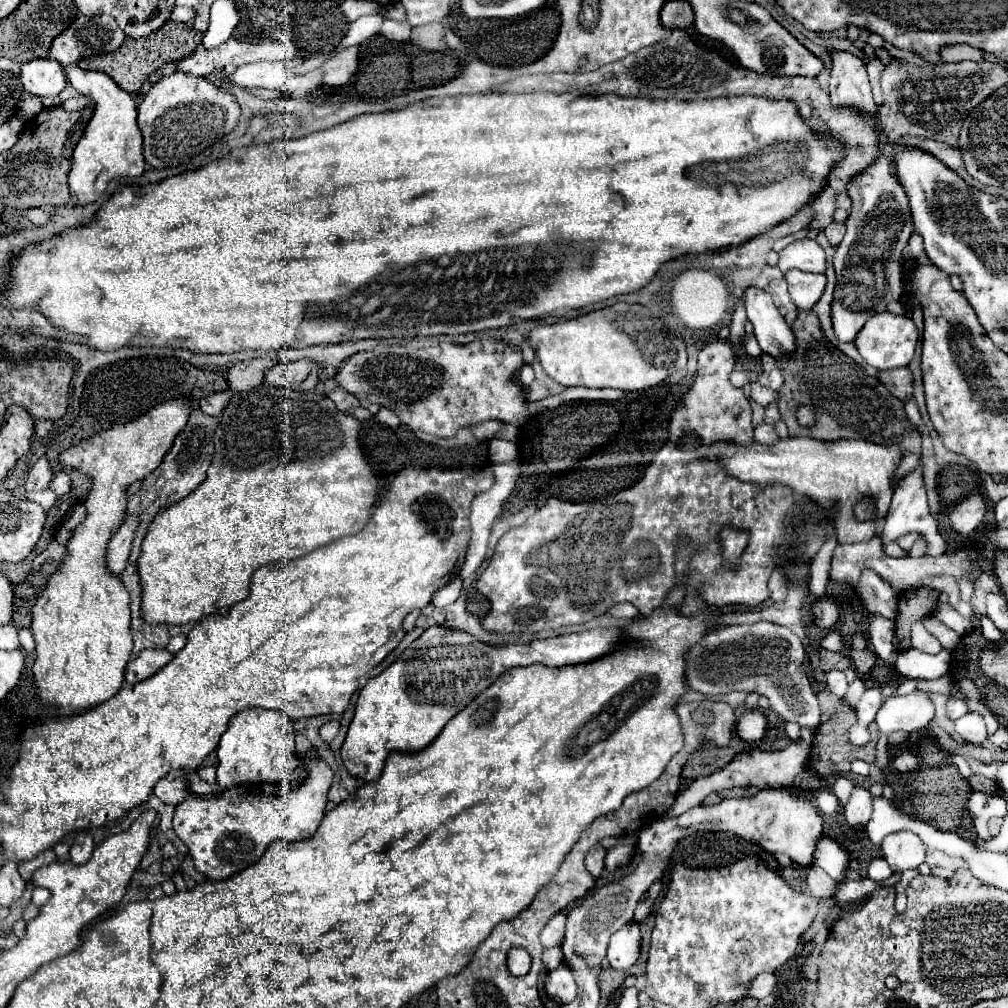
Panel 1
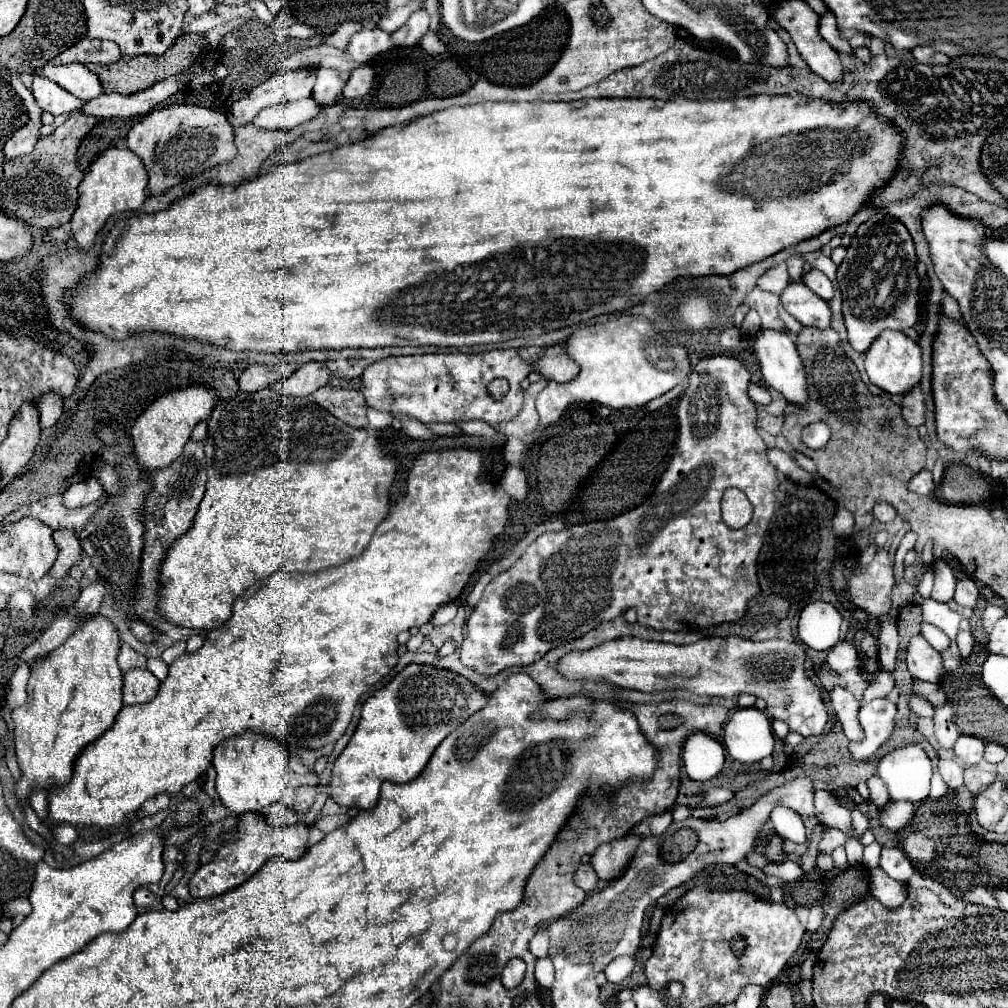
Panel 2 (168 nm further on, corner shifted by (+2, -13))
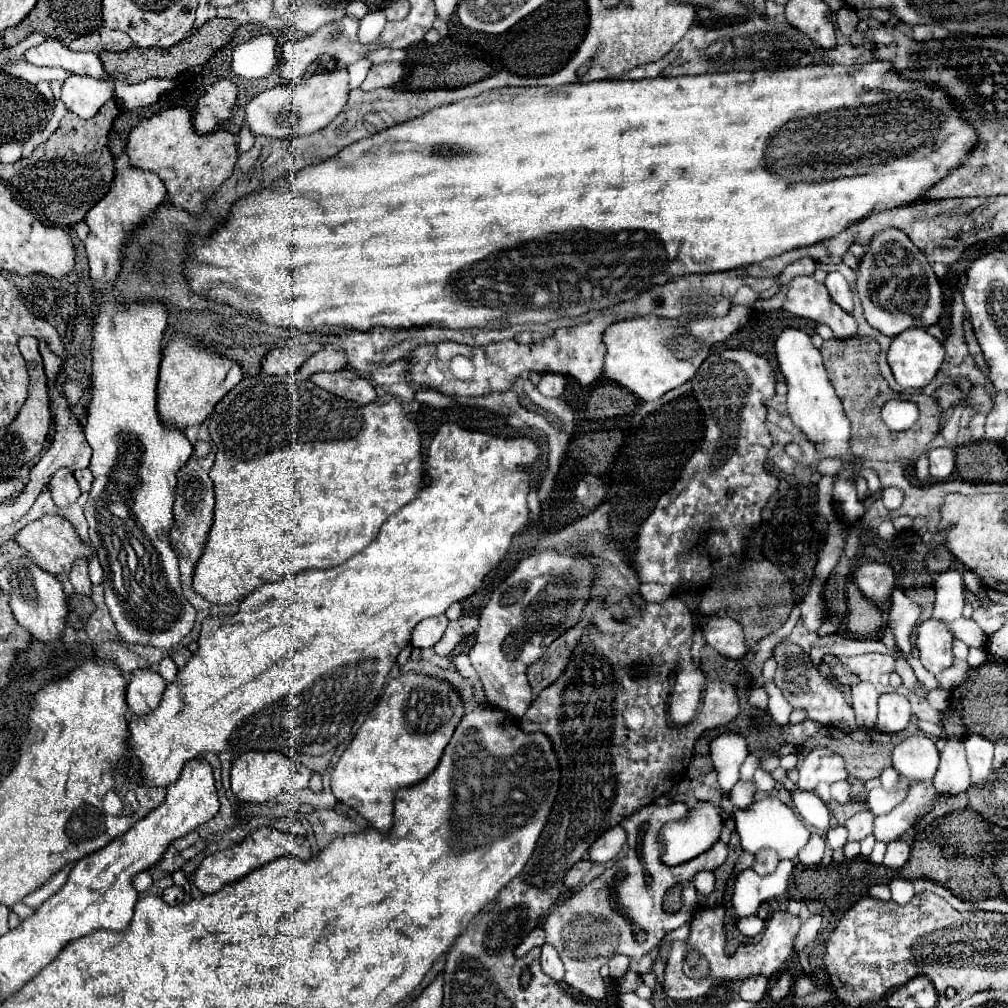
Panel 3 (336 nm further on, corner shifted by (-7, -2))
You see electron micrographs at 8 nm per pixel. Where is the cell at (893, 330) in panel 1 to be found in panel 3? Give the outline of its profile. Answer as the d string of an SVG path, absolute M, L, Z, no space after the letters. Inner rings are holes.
M910 327L908 331L902 331L900 335L892 337L892 343L890 343L890 349L888 349L886 357L888 357L888 365L894 373L894 379L900 387L920 389L924 385L928 385L934 379L934 375L938 373L938 369L942 365L942 359L944 359L944 347L936 337L932 337L924 329Z

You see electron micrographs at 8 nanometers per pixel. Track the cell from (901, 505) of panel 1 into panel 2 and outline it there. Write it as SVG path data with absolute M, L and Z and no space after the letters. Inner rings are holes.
M923 468L917 476L911 478L909 482L909 490L911 492L917 492L917 494L929 494L933 490L935 482L933 482L933 476L931 476L931 470Z

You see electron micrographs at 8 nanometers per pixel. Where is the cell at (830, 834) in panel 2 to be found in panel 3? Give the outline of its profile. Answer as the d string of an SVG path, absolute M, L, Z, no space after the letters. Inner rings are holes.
M870 811L856 813L854 817L850 817L846 821L848 839L850 841L862 841L864 837L868 837L872 833L872 823L874 823L874 815Z

